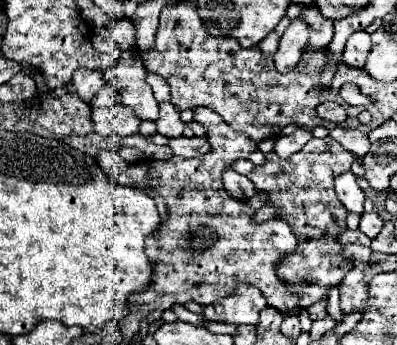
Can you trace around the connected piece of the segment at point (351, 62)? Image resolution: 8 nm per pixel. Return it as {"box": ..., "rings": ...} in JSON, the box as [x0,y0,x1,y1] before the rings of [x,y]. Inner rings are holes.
{"box":[340,31,370,69],"rings":[[[356,31],[354,35],[350,35],[340,61],[344,65],[348,65],[348,67],[360,69],[366,63],[368,51],[370,51],[370,37],[368,37],[368,33],[366,31]]]}

